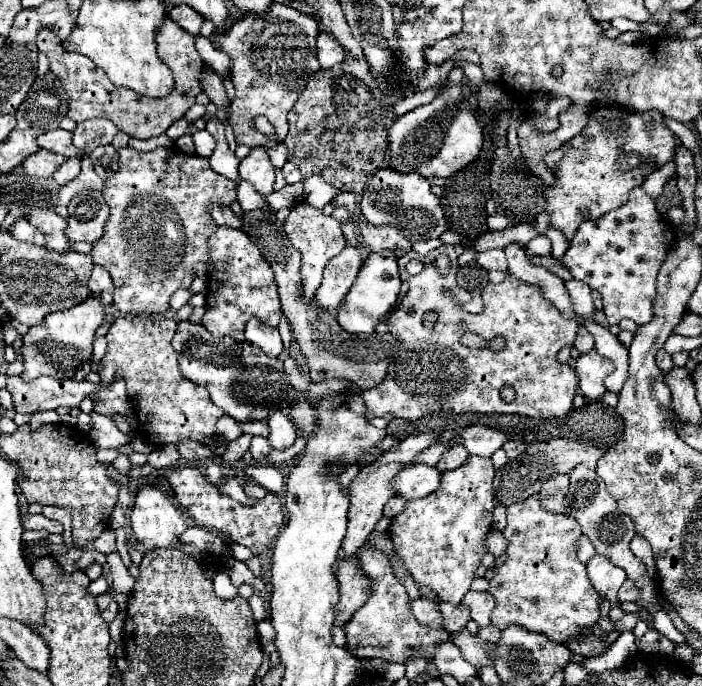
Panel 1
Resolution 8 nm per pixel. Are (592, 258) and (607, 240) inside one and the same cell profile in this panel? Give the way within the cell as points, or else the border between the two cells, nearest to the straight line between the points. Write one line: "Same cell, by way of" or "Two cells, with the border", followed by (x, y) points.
Same cell, by way of (595, 247)

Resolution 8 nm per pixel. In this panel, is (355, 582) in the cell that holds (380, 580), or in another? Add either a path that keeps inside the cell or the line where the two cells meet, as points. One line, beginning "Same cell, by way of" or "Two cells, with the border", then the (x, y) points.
Two cells, with the border (344, 627), (351, 619), (351, 616), (359, 608), (363, 607), (371, 593), (371, 581), (365, 576), (355, 555)

